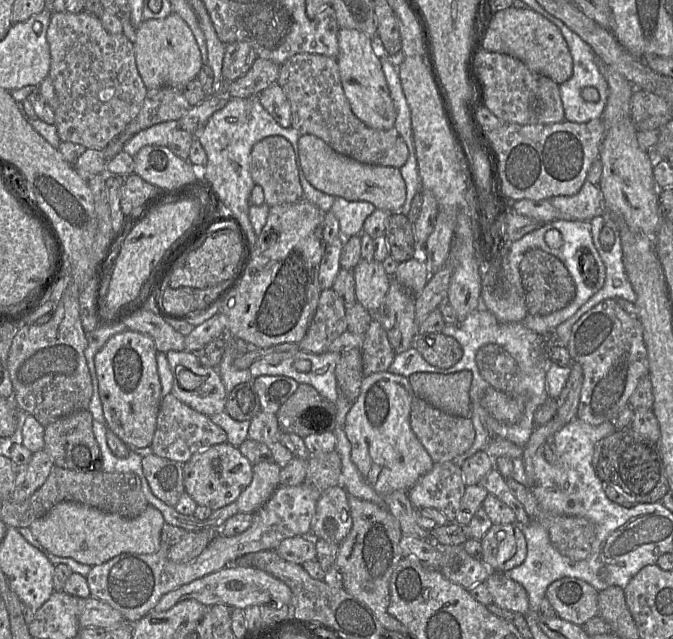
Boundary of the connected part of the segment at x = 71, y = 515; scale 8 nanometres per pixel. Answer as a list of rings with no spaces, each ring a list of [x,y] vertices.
[[[63,501],[56,504],[44,516],[30,524],[34,538],[50,553],[89,565],[100,565],[123,553],[153,554],[158,552],[161,544],[161,530],[165,524],[162,513],[152,505],[133,519],[126,519],[117,514],[103,512],[78,502]]]

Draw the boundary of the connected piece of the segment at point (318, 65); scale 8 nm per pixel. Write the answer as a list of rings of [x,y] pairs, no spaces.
[[[296,54],[280,66],[277,84],[291,106],[291,127],[300,135],[315,135],[337,153],[362,164],[398,169],[405,164],[408,147],[395,127],[388,130],[373,129],[353,113],[342,87],[336,58],[321,54]]]

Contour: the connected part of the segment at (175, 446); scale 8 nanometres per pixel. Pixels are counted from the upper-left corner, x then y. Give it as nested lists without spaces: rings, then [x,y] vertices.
[[[172,393],[161,399],[156,430],[150,445],[156,456],[184,464],[193,454],[210,446],[226,442],[226,432],[213,423],[208,416],[181,402]]]

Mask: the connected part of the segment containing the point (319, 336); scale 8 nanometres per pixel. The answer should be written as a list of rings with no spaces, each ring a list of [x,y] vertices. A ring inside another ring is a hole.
[[[332,288],[320,293],[318,306],[299,350],[312,354],[328,352],[330,344],[347,331],[346,306]]]

